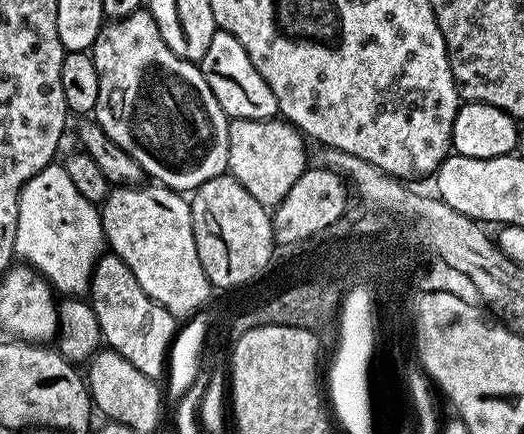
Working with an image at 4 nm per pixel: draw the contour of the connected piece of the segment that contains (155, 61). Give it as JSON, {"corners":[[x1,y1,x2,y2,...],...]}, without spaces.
{"corners":[[141,10,131,12,128,16,109,19,101,28,98,38,92,43,90,55,94,66,98,70,98,90,100,91,94,113,96,123,102,126,102,130,106,130,106,134,112,141,118,146,122,146,122,150,126,150,126,154,130,154,130,158,134,158,134,162,138,162,138,166,142,166,142,170,149,177,153,176,156,179,153,181,159,182,163,187,171,188,173,192,188,194,198,186,202,186,202,182,210,182,210,178,218,178,228,172,228,126,230,117,222,110,218,98,214,98,214,90,210,90,210,86,206,86,206,78,200,72,199,63,174,54,174,50,170,50,170,46,166,46,166,38,162,38,151,12]]}

